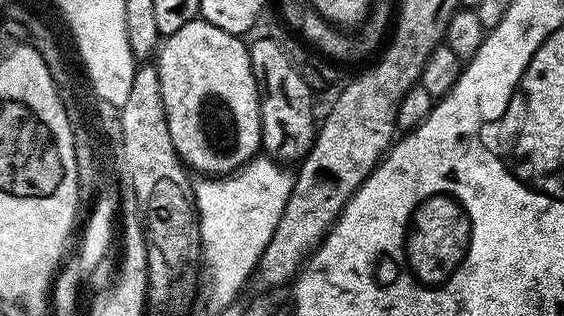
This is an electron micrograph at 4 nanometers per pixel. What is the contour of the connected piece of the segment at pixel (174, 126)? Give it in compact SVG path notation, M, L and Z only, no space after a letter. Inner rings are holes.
M202 17L195 18L185 24L185 28L177 28L177 32L166 35L157 54L157 65L169 136L173 136L173 148L177 148L184 166L192 171L200 170L198 173L203 176L234 174L260 153L263 125L259 111L259 82L249 60L248 43L240 35L225 32L203 21Z

